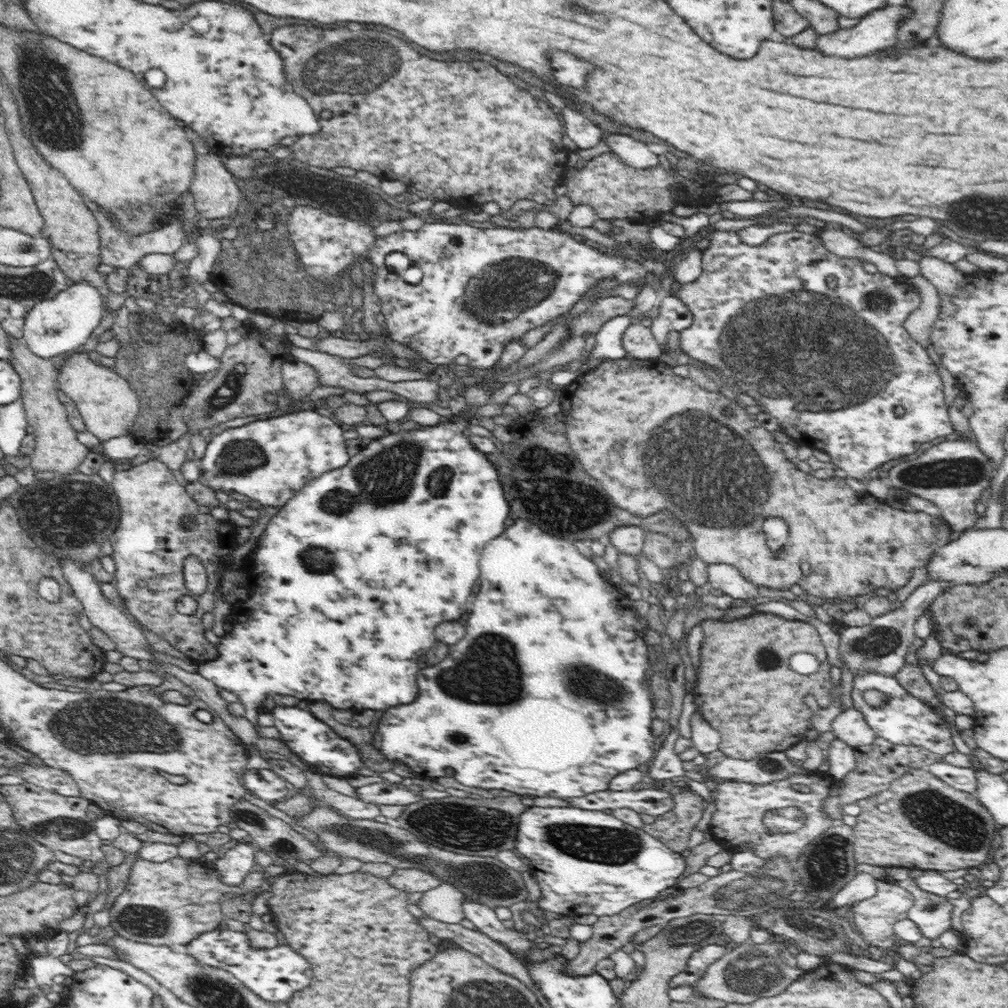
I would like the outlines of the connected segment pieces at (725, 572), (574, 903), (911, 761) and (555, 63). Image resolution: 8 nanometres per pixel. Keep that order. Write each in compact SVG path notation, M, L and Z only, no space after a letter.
M707 564L709 582L715 593L728 594L732 598L758 598L762 596L762 589L748 579L731 564Z
M533 806L518 817L515 848L520 855L530 860L529 868L542 891L539 907L549 913L575 918L589 914L597 917L613 916L641 901L656 899L660 892L677 885L685 874L686 861L679 851L673 851L646 831L628 826L603 811L590 812L572 806Z
M876 737L875 741L867 749L858 748L855 751L854 770L845 774L841 779L844 786L839 790L837 797L828 795L823 804L823 811L831 820L840 823L843 815L842 806L844 804L856 803L876 793L886 790L893 780L902 777L908 769L928 768L936 762L937 754L920 748L920 746L898 745L888 742L885 738Z
M552 50L552 54L548 54L550 58L550 68L552 68L552 76L560 86L570 86L570 88L584 88L586 86L586 74L594 72L594 66L574 58L572 54L560 52L560 50Z

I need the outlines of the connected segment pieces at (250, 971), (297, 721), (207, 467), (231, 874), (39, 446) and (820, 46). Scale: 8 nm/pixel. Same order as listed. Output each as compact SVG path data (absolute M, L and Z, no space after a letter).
M214 930L206 932L188 942L186 955L191 955L202 965L215 967L232 973L243 982L250 991L260 995L260 998L276 1006L286 1003L299 990L306 988L312 980L313 971L309 963L297 954L288 944L276 946L272 949L256 950L251 948L246 933L228 930Z
M276 706L274 712L274 725L281 734L281 740L288 745L304 762L307 762L307 770L314 773L348 777L356 775L356 770L364 767L364 763L358 755L356 745L346 738L336 734L326 722L314 718L310 712L290 706Z
M302 410L301 412L294 412L294 414L278 416L278 418L256 420L256 422L250 422L250 424L246 424L246 426L242 426L241 428L230 428L229 430L218 434L218 436L214 436L212 441L207 444L206 453L204 453L200 464L201 476L208 481L208 487L214 489L214 492L216 489L222 489L225 492L230 493L232 496L240 493L242 497L248 496L248 498L260 502L263 506L276 506L280 508L288 502L289 498L293 497L293 494L297 490L302 489L306 484L308 484L308 482L312 482L312 480L319 478L322 474L328 473L328 470L338 470L346 466L348 460L350 460L350 456L348 456L348 452L346 452L346 442L340 423L335 422L335 420L332 421L330 418L326 418L326 416L320 416L320 414L317 414L315 411Z
M240 841L213 861L212 869L227 886L242 888L246 876L255 870L255 850L247 841Z
M10 338L9 349L11 358L8 361L21 378L21 402L31 433L35 436L30 468L36 473L52 472L58 476L78 473L78 466L84 462L90 450L76 439L75 431L68 422L67 412L58 399L57 371L54 368L54 361L32 353L22 338Z
M886 6L880 10L872 10L870 14L861 17L856 26L848 29L838 29L836 32L817 35L816 50L824 56L840 56L840 58L860 58L874 54L876 50L896 46L898 40L899 22L907 19L911 10L906 6Z

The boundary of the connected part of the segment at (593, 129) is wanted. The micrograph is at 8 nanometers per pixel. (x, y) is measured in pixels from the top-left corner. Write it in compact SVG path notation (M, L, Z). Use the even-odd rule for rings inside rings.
M565 107L559 113L562 116L561 119L565 134L576 143L579 150L588 150L596 146L606 134L602 128L592 123L580 111Z

